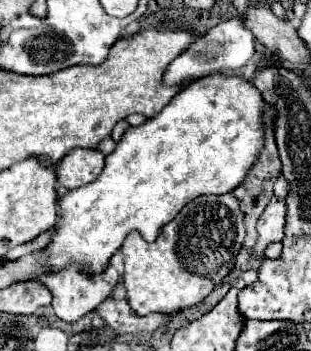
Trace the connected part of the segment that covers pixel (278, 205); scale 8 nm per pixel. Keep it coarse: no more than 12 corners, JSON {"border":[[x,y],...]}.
{"border":[[273,197],[257,221],[259,237],[249,251],[263,259],[267,245],[283,239],[285,201]]}

